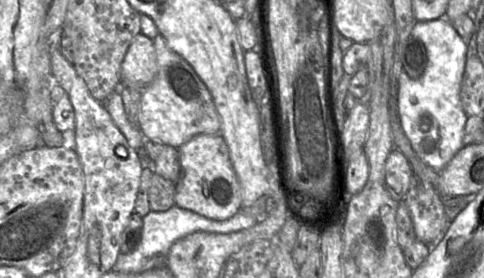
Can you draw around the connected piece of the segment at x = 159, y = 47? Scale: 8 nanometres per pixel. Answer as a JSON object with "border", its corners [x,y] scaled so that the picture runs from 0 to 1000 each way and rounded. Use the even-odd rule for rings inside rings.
{"border":[[[326,122],[316,137],[326,255],[320,284],[291,327],[285,457],[300,496],[370,532],[409,482],[450,482],[457,432],[438,349],[393,230],[347,165]]]}

